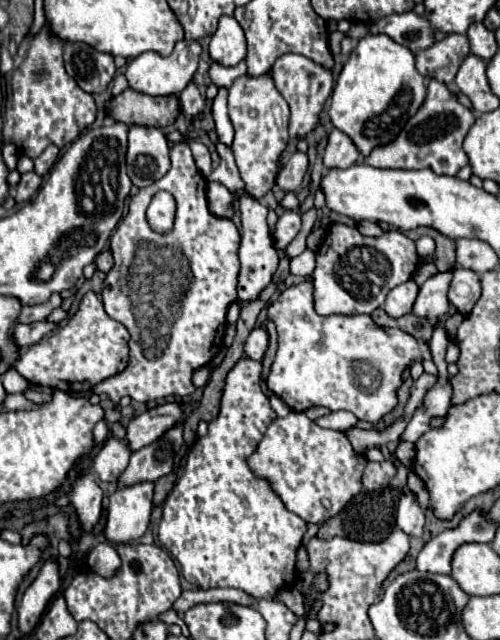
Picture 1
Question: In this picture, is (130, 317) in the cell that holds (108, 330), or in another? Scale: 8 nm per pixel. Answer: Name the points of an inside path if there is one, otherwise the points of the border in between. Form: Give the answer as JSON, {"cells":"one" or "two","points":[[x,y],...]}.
{"cells":"two","points":[[98,384],[125,370],[125,367],[128,365],[128,342],[130,339],[129,331],[125,329],[125,326],[111,319],[105,313],[100,294]]}

